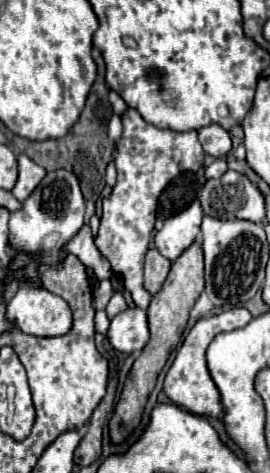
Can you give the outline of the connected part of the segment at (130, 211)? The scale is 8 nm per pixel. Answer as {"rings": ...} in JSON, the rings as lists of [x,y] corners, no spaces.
{"rings":[[[134,109],[126,111],[122,123],[124,123],[124,131],[116,147],[118,179],[116,185],[112,187],[112,193],[102,203],[100,229],[94,243],[98,251],[110,261],[112,271],[122,277],[136,307],[148,309],[152,295],[142,285],[142,263],[144,263],[144,253],[148,251],[150,233],[156,223],[158,197],[178,173],[198,171],[204,163],[204,153],[196,131],[186,131],[186,133],[162,131],[146,123],[140,117],[140,113]]]}

